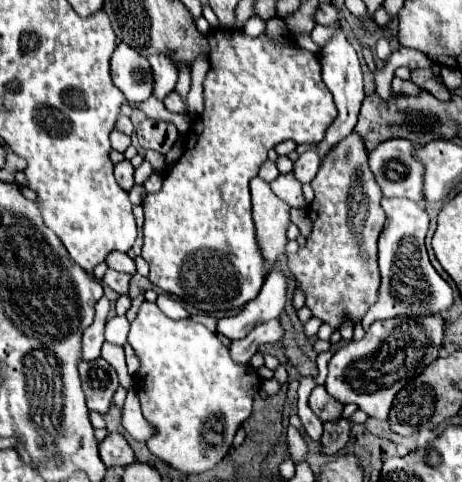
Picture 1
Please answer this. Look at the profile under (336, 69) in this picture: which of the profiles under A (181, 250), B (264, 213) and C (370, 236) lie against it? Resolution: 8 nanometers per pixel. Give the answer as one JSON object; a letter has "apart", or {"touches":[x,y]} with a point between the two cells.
{"A":{"touches":[333,100]},"B":"apart","C":{"touches":[335,144]}}

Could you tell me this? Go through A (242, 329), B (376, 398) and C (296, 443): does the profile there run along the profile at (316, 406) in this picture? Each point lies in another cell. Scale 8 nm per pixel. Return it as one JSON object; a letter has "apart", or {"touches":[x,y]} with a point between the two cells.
{"A":"apart","B":{"touches":[332,396]},"C":"apart"}

